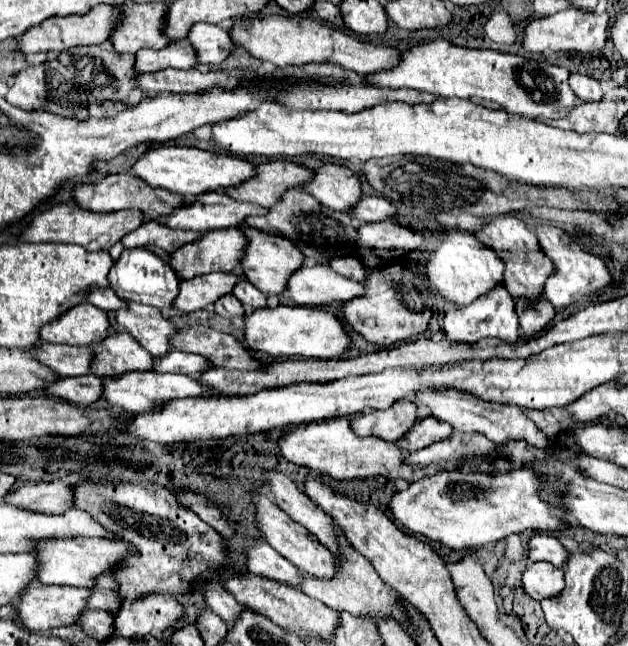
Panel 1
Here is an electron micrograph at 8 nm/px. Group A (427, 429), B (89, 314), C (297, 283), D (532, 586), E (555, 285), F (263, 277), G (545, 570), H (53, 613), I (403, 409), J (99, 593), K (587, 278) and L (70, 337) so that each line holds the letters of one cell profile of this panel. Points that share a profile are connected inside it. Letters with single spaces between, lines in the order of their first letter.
A
B L
C
D G
E K
F
H
I
J

